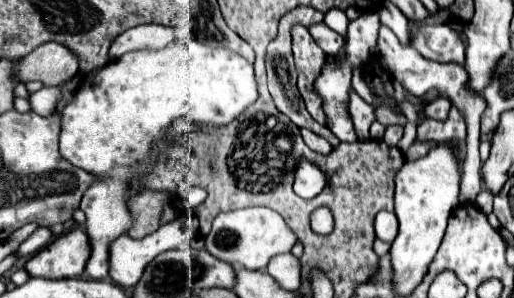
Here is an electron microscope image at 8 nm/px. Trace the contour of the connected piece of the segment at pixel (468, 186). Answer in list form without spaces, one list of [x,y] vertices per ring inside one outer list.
[[[381,25],[379,29],[379,43],[377,43],[377,59],[381,61],[381,65],[391,73],[391,77],[395,81],[399,81],[407,91],[411,91],[411,95],[423,95],[427,93],[429,89],[437,87],[441,91],[443,97],[451,99],[453,105],[459,107],[459,111],[463,113],[465,117],[465,123],[467,123],[467,155],[465,155],[465,161],[463,161],[463,179],[461,179],[461,201],[473,201],[477,197],[477,193],[481,191],[481,175],[479,175],[479,169],[481,169],[481,159],[479,159],[479,117],[481,113],[485,111],[485,99],[481,95],[475,95],[473,91],[469,91],[465,87],[465,69],[461,65],[455,65],[455,63],[437,63],[437,61],[429,61],[425,59],[421,53],[413,51],[413,47],[403,47],[397,39],[397,35]]]

